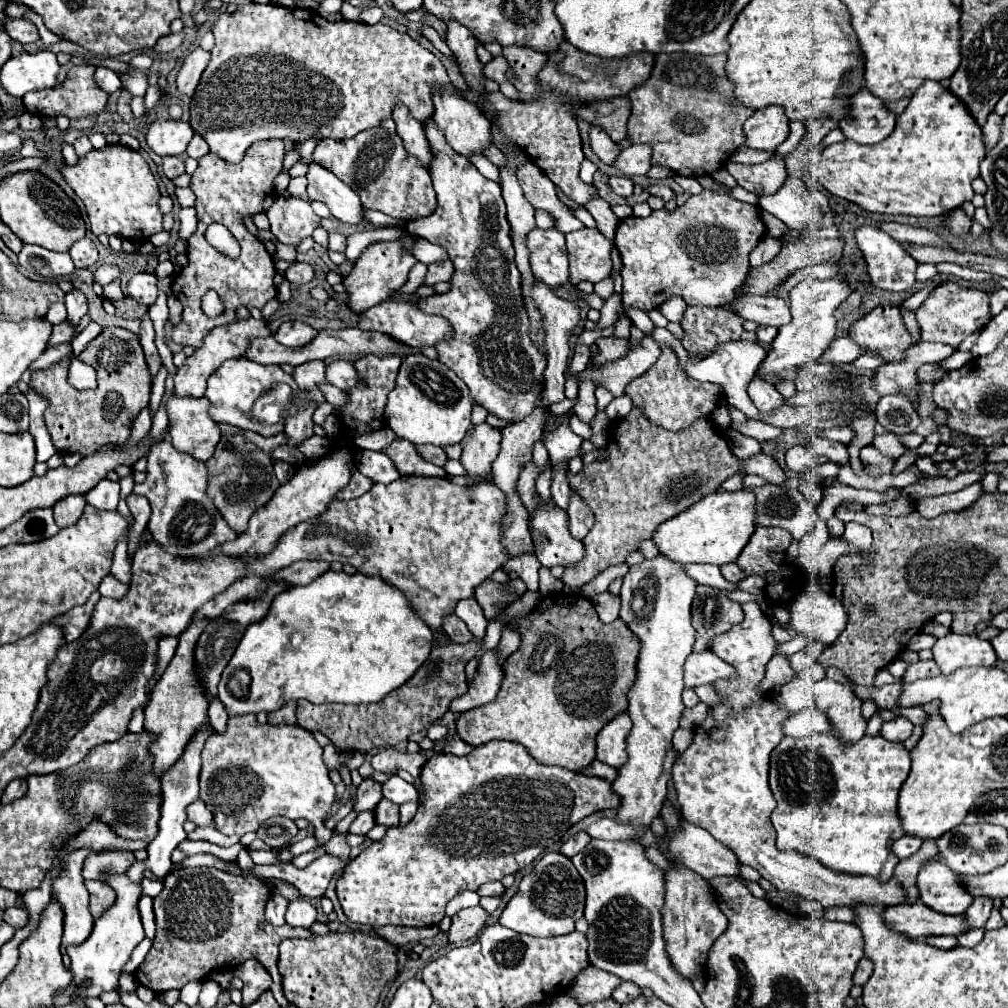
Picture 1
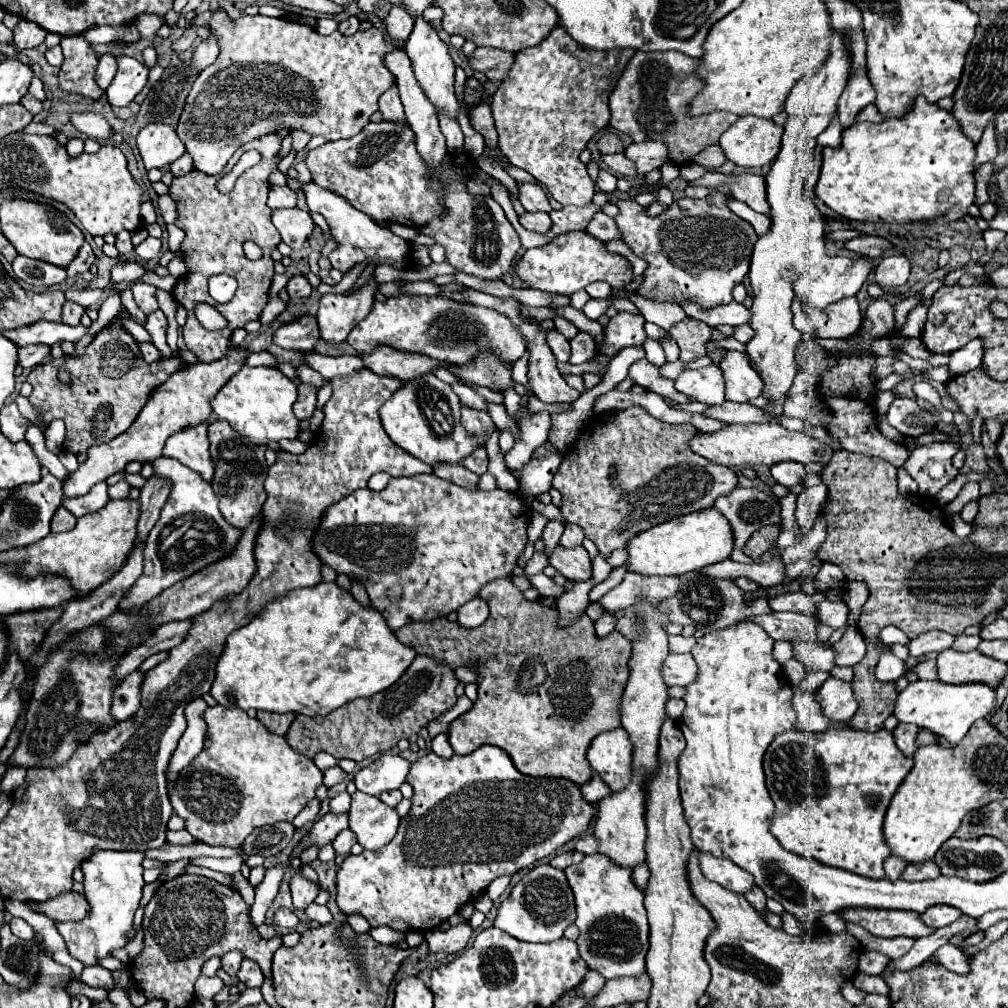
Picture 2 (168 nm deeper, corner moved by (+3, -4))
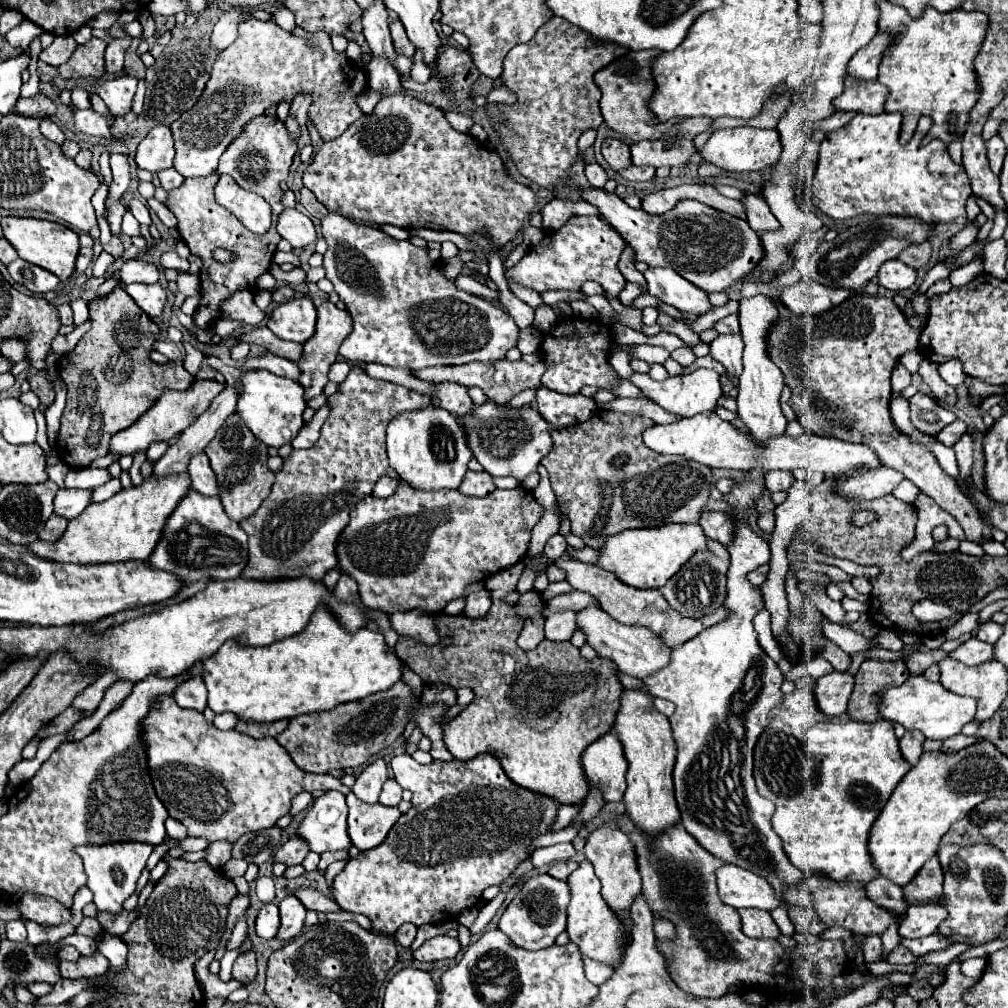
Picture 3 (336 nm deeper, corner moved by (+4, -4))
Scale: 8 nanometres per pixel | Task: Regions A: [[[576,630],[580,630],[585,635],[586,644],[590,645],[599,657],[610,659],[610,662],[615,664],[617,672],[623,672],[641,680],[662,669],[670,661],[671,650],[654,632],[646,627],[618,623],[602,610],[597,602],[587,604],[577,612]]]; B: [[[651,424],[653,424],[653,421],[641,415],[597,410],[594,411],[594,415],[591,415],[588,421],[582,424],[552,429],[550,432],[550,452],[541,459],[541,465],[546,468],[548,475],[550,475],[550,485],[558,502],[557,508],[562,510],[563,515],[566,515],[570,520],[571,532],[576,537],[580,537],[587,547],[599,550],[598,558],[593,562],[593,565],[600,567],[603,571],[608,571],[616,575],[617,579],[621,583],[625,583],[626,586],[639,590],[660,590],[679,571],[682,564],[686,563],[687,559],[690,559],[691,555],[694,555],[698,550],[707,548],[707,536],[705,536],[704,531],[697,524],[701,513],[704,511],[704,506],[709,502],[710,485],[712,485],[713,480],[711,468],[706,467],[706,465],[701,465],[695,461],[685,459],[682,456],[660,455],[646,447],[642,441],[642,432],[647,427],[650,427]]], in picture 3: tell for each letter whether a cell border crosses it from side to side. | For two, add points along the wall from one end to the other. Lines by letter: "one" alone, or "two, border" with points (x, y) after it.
A: one
B: two, border (696, 524), (684, 522), (626, 528), (612, 534), (599, 549)

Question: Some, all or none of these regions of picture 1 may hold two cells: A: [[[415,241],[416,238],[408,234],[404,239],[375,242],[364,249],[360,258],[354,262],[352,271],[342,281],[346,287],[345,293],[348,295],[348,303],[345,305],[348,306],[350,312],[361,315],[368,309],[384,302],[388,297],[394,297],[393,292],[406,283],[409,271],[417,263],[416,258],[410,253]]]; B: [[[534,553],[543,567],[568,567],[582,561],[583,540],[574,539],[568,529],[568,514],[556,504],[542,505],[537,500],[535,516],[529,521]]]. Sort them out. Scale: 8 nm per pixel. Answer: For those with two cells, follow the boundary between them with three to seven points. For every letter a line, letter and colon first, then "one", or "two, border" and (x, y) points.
A: one
B: one

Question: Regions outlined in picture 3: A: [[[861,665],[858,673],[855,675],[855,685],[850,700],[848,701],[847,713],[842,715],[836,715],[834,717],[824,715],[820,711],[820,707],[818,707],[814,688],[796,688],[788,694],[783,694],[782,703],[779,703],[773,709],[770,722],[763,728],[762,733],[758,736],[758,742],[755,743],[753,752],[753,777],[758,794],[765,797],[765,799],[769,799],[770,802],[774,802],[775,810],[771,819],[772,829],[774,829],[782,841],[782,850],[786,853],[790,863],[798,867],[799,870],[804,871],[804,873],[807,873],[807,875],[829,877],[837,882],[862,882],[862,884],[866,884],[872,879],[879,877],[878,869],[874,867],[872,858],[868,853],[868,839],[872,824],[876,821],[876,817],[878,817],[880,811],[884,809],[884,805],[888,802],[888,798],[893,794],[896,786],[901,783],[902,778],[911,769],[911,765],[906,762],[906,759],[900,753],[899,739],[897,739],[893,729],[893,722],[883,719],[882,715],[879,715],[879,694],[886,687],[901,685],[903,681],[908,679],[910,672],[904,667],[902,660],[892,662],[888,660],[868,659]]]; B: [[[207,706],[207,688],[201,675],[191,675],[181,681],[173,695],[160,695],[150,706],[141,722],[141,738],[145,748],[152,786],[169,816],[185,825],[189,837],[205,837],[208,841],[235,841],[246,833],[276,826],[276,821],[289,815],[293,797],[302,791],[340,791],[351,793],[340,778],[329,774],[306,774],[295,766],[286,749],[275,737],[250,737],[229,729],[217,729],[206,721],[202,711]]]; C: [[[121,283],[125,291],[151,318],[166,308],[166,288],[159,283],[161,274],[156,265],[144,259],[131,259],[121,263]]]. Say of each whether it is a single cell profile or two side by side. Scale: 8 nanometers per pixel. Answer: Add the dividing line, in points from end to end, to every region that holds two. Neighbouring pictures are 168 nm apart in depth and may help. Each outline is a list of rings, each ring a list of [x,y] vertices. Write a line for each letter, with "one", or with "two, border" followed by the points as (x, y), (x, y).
A: two, border (846, 714), (852, 719), (862, 722), (875, 721), (882, 718)
B: two, border (171, 695), (180, 706), (201, 712)
C: two, border (158, 282), (133, 282), (125, 286)

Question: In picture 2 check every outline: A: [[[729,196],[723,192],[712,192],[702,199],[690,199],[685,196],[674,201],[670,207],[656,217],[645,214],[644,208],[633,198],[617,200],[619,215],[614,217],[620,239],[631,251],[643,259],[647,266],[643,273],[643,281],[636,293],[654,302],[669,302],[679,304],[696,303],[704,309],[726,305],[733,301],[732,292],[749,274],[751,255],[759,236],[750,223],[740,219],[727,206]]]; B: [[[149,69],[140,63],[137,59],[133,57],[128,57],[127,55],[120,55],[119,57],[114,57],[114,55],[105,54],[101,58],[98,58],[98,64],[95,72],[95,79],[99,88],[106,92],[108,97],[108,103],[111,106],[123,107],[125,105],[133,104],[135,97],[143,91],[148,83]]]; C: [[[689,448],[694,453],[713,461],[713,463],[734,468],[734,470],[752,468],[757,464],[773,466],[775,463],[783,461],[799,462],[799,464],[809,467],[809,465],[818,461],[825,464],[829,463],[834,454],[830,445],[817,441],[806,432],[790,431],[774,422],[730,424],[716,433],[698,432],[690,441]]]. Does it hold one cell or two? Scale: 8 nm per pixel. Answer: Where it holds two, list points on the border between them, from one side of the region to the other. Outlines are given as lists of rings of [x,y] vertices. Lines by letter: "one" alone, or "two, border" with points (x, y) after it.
A: one
B: two, border (116, 58), (116, 71), (105, 91)
C: one

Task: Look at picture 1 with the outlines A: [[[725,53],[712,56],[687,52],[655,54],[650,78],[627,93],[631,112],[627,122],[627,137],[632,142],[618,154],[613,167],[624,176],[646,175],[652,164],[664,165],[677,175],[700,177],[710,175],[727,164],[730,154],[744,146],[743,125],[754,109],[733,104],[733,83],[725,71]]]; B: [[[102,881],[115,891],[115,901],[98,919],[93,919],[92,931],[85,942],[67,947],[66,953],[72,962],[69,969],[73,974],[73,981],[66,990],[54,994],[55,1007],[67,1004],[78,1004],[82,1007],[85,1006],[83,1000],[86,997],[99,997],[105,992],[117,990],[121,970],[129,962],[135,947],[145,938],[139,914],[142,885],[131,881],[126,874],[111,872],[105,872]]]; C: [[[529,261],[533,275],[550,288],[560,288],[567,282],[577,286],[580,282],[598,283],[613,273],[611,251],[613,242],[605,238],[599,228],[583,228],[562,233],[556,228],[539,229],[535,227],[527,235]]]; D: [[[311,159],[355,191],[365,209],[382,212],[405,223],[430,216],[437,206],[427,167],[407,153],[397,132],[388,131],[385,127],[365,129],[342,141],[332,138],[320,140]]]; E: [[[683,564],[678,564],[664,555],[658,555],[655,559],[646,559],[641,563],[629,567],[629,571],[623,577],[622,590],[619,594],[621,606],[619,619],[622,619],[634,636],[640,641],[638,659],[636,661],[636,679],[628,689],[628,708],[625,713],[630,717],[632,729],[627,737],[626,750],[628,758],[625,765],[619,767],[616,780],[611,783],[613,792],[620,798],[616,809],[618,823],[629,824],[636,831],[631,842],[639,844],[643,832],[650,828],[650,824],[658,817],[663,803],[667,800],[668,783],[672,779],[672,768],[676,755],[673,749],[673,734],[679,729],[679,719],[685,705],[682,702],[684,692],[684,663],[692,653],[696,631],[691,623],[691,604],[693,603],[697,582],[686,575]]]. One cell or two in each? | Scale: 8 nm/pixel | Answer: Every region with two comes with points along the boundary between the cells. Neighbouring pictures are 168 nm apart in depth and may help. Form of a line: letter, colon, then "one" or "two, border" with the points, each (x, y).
A: two, border (632, 144), (642, 142), (649, 144), (651, 146), (650, 160), (653, 163)
B: one
C: two, border (565, 234), (564, 241), (568, 262), (567, 279), (569, 281)
D: one
E: one

